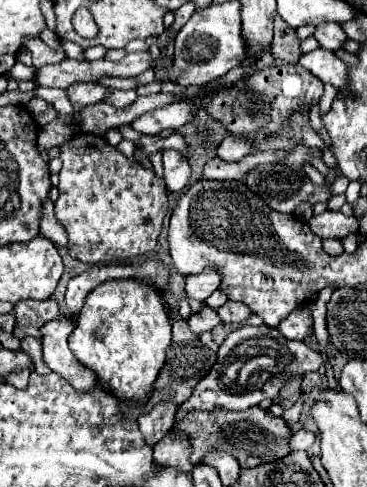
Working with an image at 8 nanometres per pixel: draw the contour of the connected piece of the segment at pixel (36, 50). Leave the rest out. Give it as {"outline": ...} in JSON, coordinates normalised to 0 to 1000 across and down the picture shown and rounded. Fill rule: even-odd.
{"outline":[[[74,78],[63,86],[63,97],[84,105],[90,136],[101,142],[131,131],[169,127],[180,119],[166,94],[155,103],[142,103],[109,78]]]}

